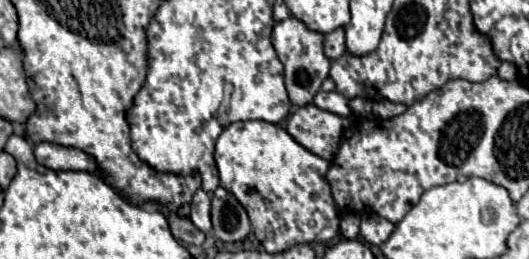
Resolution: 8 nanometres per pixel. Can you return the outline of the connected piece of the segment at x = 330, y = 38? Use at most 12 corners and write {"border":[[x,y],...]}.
{"border":[[342,27],[324,35],[324,53],[332,61],[346,53]]}

